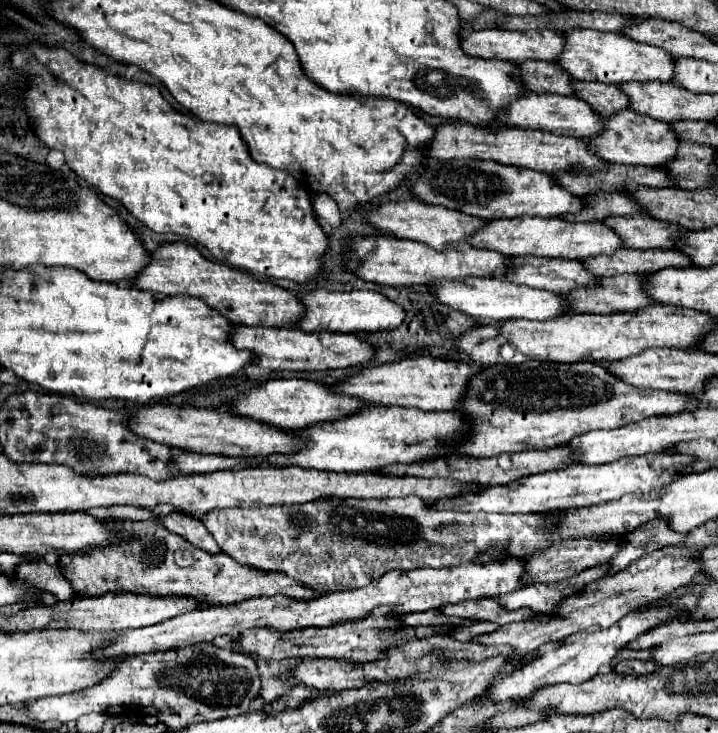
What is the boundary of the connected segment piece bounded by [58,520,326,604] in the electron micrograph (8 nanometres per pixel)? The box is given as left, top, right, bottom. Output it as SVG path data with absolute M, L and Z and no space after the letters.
M120 520L120 526L136 530L140 542L124 542L124 546L110 546L108 550L98 550L96 554L86 556L60 556L60 570L72 582L74 590L80 596L104 596L108 592L134 592L134 594L152 594L152 596L192 596L202 598L208 604L234 604L244 598L288 594L292 598L314 598L326 594L326 590L314 590L288 578L286 574L256 570L244 564L238 564L228 554L210 554L200 548L194 548L182 536L168 532L160 522L130 522Z

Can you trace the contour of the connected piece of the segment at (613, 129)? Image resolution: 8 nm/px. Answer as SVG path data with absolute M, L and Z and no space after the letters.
M624 110L606 120L606 130L590 140L602 158L612 164L632 164L632 166L666 166L678 154L678 136L668 122L654 120L646 114L634 110Z

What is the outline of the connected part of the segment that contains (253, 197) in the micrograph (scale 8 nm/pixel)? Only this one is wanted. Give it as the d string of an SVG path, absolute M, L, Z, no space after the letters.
M32 44L26 50L14 50L14 54L12 54L12 68L20 68L20 70L26 70L26 72L34 74L34 84L26 92L24 104L26 104L30 122L32 122L38 138L44 140L46 146L64 152L66 164L82 180L86 180L90 186L94 186L102 194L120 200L128 208L128 212L134 218L138 218L140 222L144 222L150 230L154 230L158 234L172 232L172 234L186 236L186 238L194 240L196 244L204 246L214 258L218 258L222 262L228 262L228 264L232 264L236 268L242 268L242 270L246 270L246 272L250 272L254 276L260 276L260 278L310 282L310 280L316 280L316 278L320 278L324 274L322 256L328 250L328 236L324 234L324 230L320 228L320 224L316 220L316 214L314 214L312 200L310 200L308 192L296 182L296 178L292 178L292 174L288 174L284 170L274 170L270 166L254 162L250 158L250 154L248 154L248 148L244 146L244 140L240 138L240 132L236 132L236 126L202 122L202 120L196 120L192 116L180 114L162 98L158 86L150 86L150 84L142 84L142 82L126 82L120 76L114 76L114 74L104 72L104 70L100 70L96 66L90 66L90 64L78 62L70 52L66 52L62 48L44 48L40 44Z

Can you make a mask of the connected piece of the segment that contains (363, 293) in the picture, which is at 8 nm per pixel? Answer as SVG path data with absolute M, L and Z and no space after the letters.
M318 288L314 292L308 292L302 298L302 302L306 306L306 316L298 322L298 328L308 330L308 332L368 334L368 332L378 332L378 330L394 330L406 318L406 310L400 304L388 300L386 296L378 292L368 292L368 290L328 292L324 288Z

